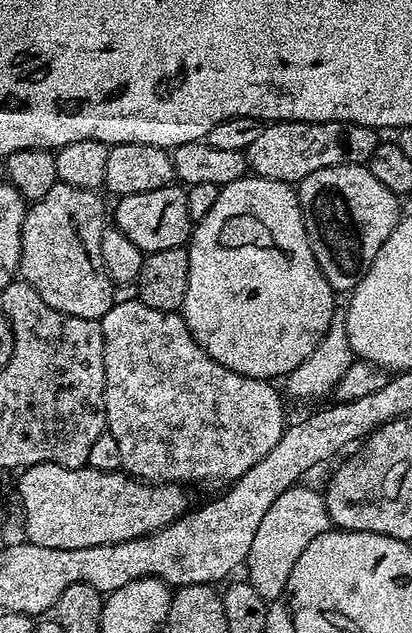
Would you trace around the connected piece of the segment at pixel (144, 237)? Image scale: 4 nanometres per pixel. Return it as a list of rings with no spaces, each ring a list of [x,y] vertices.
[[[169,185],[162,189],[150,189],[146,193],[121,195],[115,200],[116,219],[114,225],[138,249],[145,253],[184,247],[192,238],[194,220],[190,217],[190,205],[186,205],[187,190],[180,185]]]

